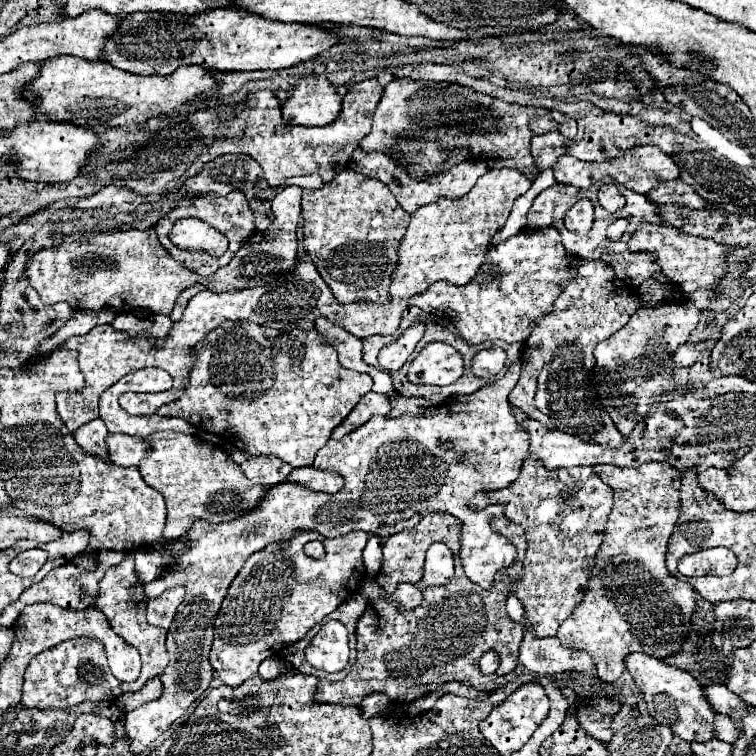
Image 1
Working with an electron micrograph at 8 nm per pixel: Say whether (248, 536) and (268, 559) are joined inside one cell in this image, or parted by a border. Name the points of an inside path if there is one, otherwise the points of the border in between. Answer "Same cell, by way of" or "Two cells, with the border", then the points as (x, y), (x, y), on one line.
Two cells, with the border (227, 595), (233, 580), (239, 575), (246, 561), (252, 555), (263, 551), (266, 547), (285, 545), (294, 539), (298, 531), (316, 532)

